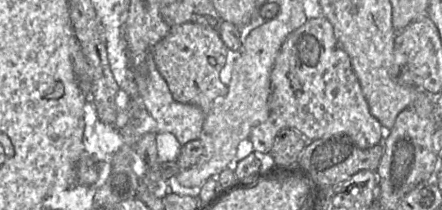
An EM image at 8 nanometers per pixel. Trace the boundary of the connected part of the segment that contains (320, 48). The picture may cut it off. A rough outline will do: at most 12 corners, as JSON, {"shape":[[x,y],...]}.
{"shape":[[324,16],[288,35],[270,74],[269,116],[249,135],[270,153],[294,129],[345,134],[386,130]]}

